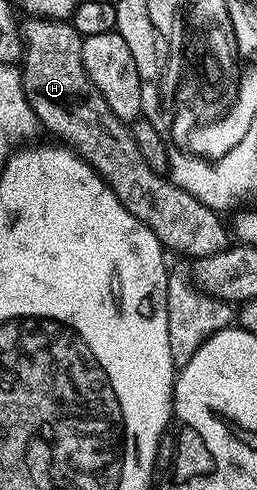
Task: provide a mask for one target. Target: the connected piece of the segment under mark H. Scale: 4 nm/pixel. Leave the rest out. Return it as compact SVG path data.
M31 17L28 23L22 24L21 30L23 32L23 45L25 54L21 60L21 74L23 76L23 95L29 101L31 112L34 113L36 119L39 120L42 130L45 132L52 131L56 135L54 138L60 144L66 145L71 150L77 152L80 157L86 161L94 169L101 178L103 178L109 185L109 189L113 189L113 193L117 193L117 197L121 201L121 205L125 205L129 209L129 213L133 213L133 217L137 217L137 221L141 221L145 225L149 225L149 229L153 229L153 233L160 241L163 242L164 248L168 252L176 251L179 255L191 255L190 257L198 257L200 255L212 255L218 251L225 251L229 246L228 228L223 228L220 212L214 211L209 205L201 205L201 201L197 201L197 197L193 197L193 193L185 193L185 189L181 189L175 183L172 183L167 175L158 175L153 173L153 169L149 169L149 165L145 165L145 157L141 157L141 149L137 149L137 141L133 141L131 136L131 128L126 122L119 120L113 113L113 110L106 103L105 97L101 97L101 93L97 89L97 85L93 85L93 81L89 81L89 77L85 73L85 65L81 61L81 49L83 48L83 36L77 33L77 29L72 27L70 22L61 20L59 17Z

